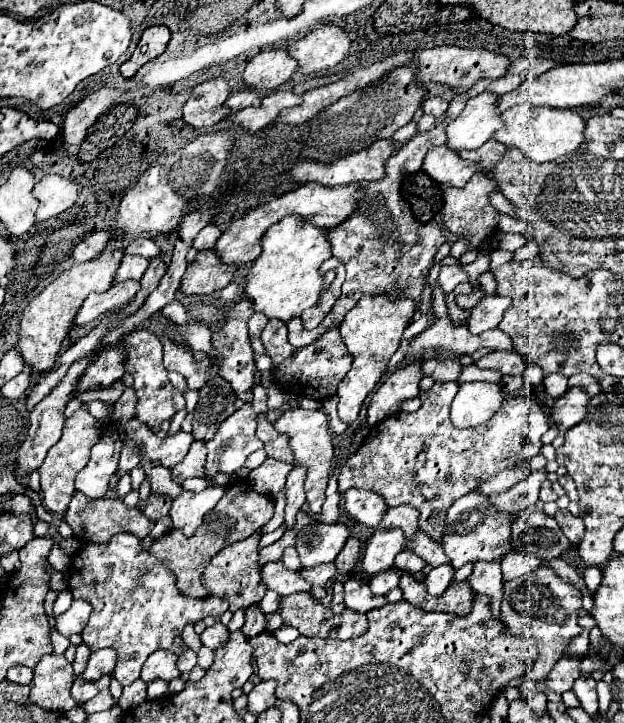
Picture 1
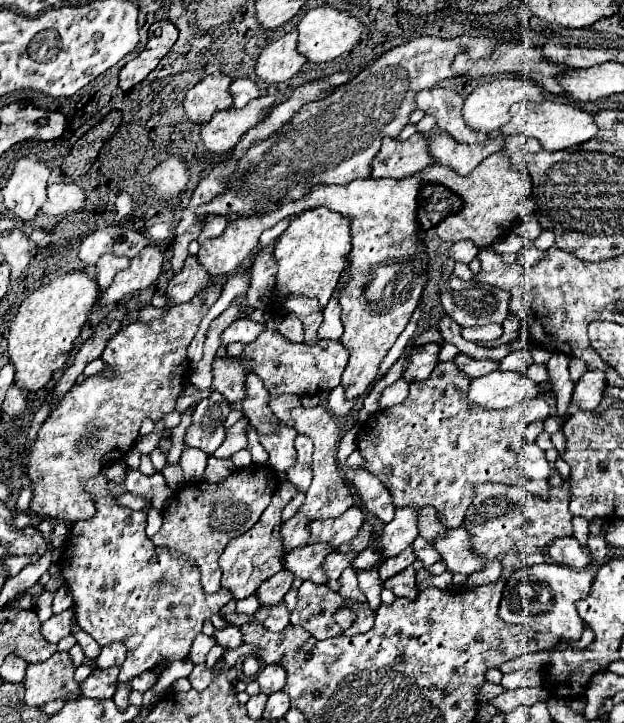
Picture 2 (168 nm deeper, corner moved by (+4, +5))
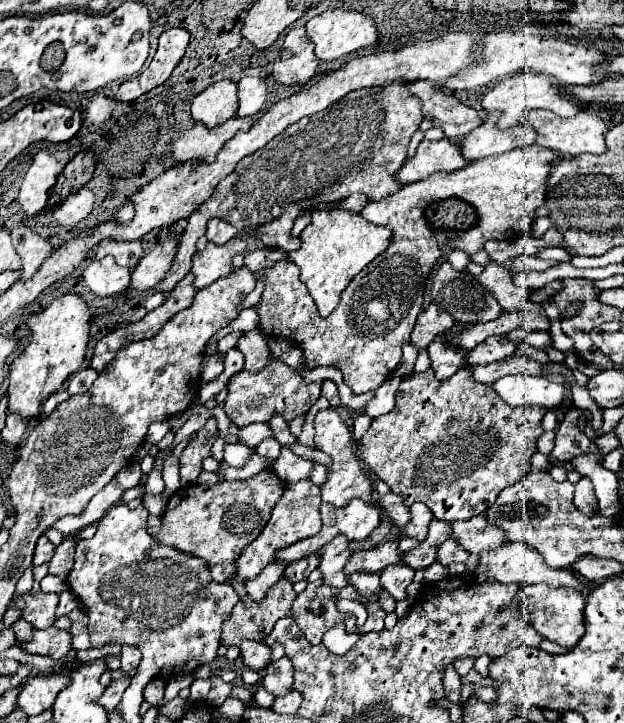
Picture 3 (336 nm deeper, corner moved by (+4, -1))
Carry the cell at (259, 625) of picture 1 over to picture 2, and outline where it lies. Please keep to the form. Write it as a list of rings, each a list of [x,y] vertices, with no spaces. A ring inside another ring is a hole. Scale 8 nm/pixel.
[[[280,570],[278,574],[274,574],[266,582],[262,582],[262,586],[258,588],[260,604],[276,604],[276,602],[280,602],[284,598],[284,594],[290,590],[292,580],[294,580],[294,576],[290,574],[290,570]]]

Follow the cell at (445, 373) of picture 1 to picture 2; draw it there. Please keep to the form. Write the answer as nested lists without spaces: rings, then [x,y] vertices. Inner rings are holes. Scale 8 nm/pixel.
[[[458,354],[458,356],[454,358],[454,364],[456,364],[462,372],[466,372],[470,378],[486,376],[486,374],[498,370],[498,366],[500,366],[500,362],[496,362],[496,360],[474,360],[474,358],[466,356],[466,354]]]

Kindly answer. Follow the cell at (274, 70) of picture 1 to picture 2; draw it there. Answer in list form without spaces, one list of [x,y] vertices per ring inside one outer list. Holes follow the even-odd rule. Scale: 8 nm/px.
[[[292,30],[262,50],[256,64],[256,74],[264,82],[268,84],[284,82],[302,70],[302,66],[306,64],[306,58],[298,52],[296,38],[298,38],[298,32]]]

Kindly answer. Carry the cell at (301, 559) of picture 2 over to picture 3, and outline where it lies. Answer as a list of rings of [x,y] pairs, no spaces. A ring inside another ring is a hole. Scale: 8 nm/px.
[[[336,536],[332,542],[318,550],[318,570],[322,572],[322,580],[334,588],[348,586],[348,578],[344,576],[344,564],[350,558],[348,540],[344,536]]]

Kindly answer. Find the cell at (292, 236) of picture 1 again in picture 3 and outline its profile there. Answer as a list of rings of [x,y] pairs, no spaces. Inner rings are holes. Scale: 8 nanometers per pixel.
[[[314,210],[312,222],[302,230],[300,238],[300,248],[288,252],[288,260],[298,264],[300,280],[308,286],[308,292],[312,294],[320,316],[328,318],[330,312],[338,306],[340,294],[348,286],[348,282],[382,250],[386,250],[390,230],[346,210]]]

